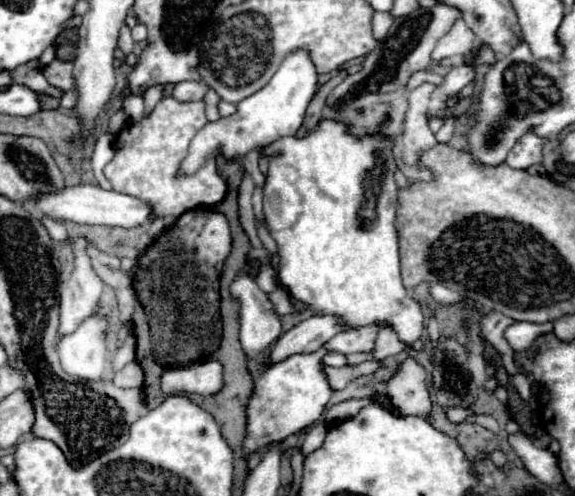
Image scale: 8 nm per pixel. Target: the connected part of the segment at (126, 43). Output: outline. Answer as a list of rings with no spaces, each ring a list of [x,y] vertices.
[[[122,24],[120,38],[118,38],[118,48],[120,48],[124,54],[130,54],[132,48],[134,48],[134,40],[132,40],[132,36],[130,36],[130,28],[128,28],[128,24]]]

